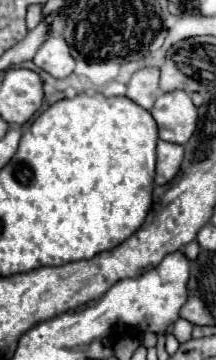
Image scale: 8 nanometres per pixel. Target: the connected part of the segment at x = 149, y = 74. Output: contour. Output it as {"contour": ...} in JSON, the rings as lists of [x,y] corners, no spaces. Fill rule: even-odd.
{"contour":[[[142,68],[142,70],[138,70],[128,82],[126,96],[130,100],[134,100],[138,106],[150,110],[152,104],[156,102],[156,98],[160,96],[158,78],[160,78],[158,68]]]}

